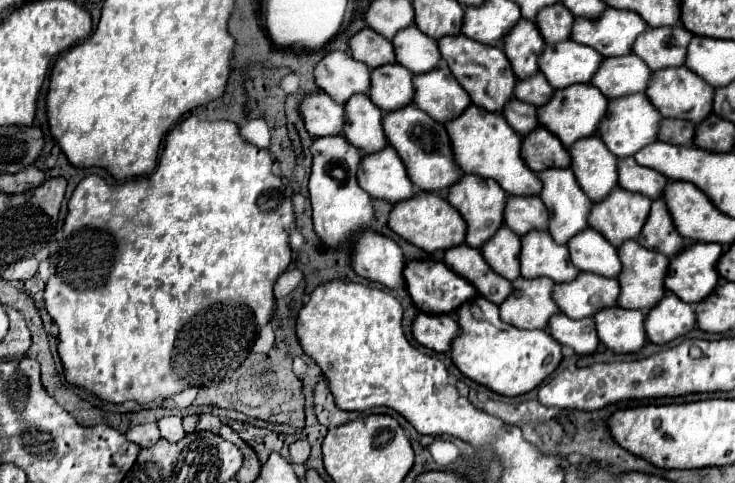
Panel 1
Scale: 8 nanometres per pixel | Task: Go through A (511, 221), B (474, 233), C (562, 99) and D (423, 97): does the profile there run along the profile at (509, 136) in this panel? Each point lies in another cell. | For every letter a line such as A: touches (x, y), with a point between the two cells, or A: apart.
A: touches (524, 196)
B: touches (491, 179)
C: apart
D: touches (460, 115)

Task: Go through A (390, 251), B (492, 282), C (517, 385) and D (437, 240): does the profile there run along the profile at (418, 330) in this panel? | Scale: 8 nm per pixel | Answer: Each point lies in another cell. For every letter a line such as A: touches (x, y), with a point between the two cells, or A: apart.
A: apart
B: apart
C: touches (459, 331)
D: apart

